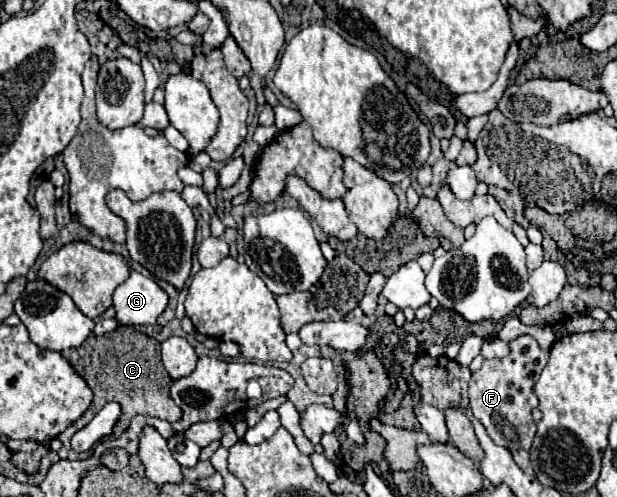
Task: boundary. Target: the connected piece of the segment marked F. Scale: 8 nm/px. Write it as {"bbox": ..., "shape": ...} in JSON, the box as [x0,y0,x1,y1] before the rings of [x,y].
{"bbox":[469,335,549,451],"shape":[[[529,335],[517,337],[515,341],[509,343],[511,345],[511,353],[503,359],[487,359],[483,361],[483,367],[471,375],[469,381],[469,407],[475,415],[475,419],[479,419],[489,437],[509,449],[509,451],[517,451],[517,449],[527,449],[533,443],[535,437],[535,423],[531,419],[531,411],[537,407],[537,395],[533,391],[543,367],[547,365],[549,353],[543,351],[537,341]]]}

